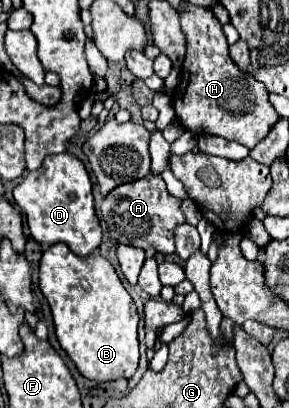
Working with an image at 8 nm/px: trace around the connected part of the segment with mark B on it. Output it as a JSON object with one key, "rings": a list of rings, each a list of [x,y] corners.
{"rings":[[[57,243],[51,245],[47,251],[43,251],[39,285],[53,313],[57,339],[65,349],[65,353],[71,357],[71,361],[77,365],[79,373],[93,381],[115,381],[119,377],[131,379],[139,363],[139,341],[137,341],[139,315],[131,295],[123,287],[113,265],[101,255],[79,257],[65,243]]]}

